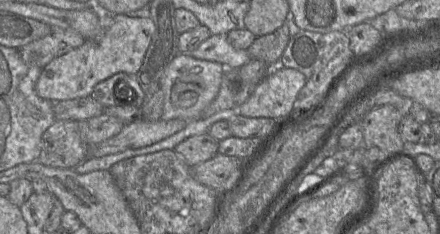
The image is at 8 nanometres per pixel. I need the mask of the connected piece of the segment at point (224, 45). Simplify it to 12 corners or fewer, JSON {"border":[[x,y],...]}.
{"border":[[211,35],[185,54],[239,69],[251,60],[226,35]]}

